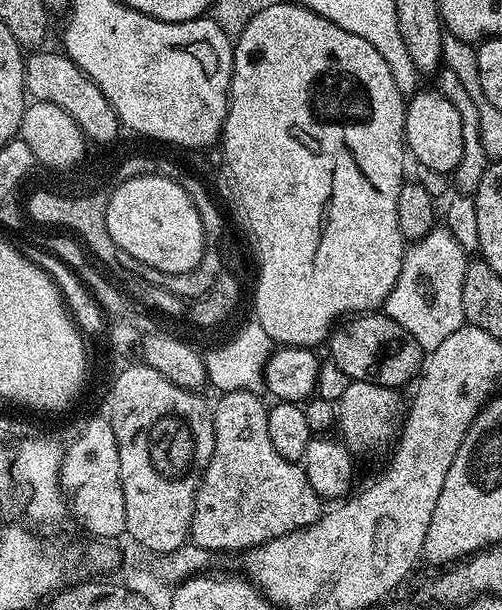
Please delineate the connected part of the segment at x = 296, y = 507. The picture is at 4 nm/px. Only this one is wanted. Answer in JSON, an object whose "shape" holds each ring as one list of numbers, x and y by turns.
{"shape":[[223,392,213,406,214,454,202,476,190,524,193,544,201,549,241,554,285,533,318,522,324,501,312,489,305,468,280,455,268,435,268,405,257,392]]}

